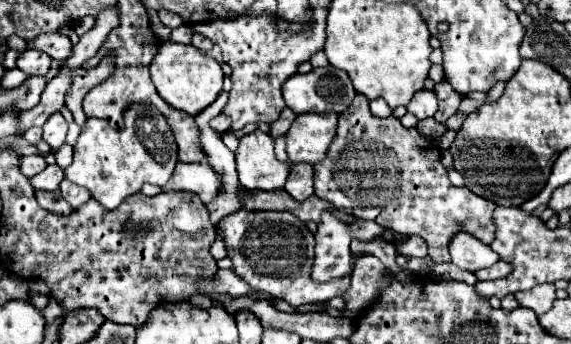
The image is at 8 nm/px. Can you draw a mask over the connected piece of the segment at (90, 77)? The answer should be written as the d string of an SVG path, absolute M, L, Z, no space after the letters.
M115 54L103 56L99 66L91 68L91 70L77 70L77 74L73 78L73 86L69 88L67 98L65 98L65 106L71 110L77 126L83 126L87 120L87 116L83 114L83 108L81 108L83 96L87 94L87 90L91 90L91 86L107 80L113 74L113 70L115 70Z

